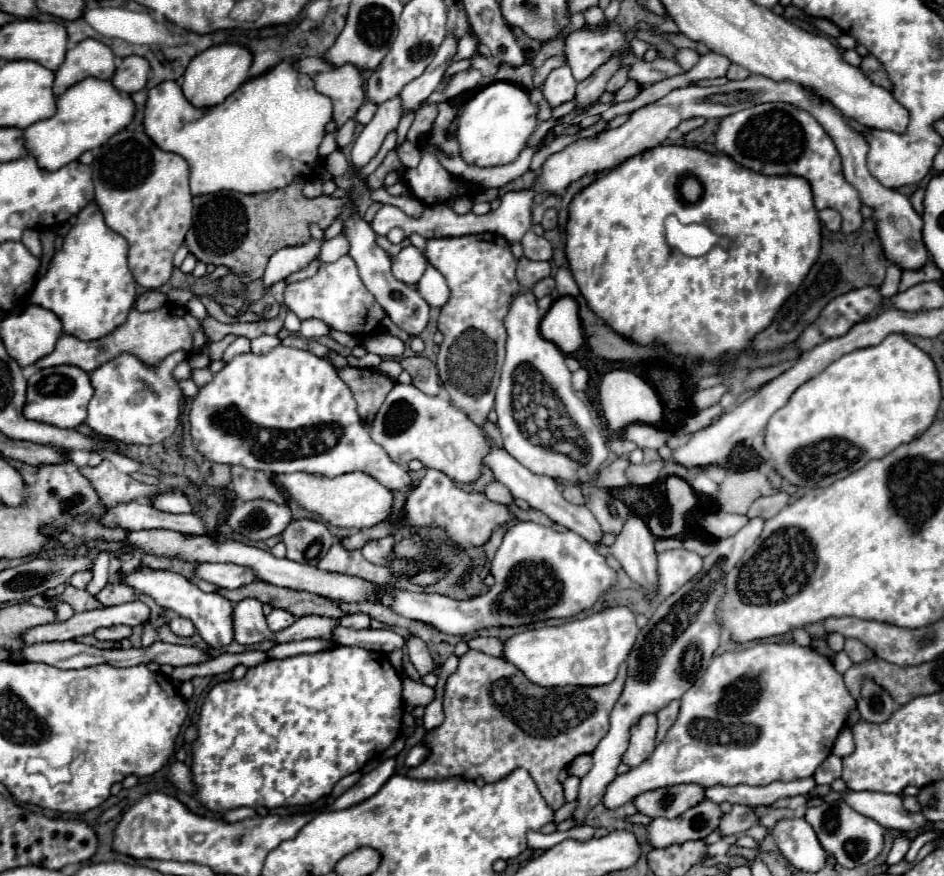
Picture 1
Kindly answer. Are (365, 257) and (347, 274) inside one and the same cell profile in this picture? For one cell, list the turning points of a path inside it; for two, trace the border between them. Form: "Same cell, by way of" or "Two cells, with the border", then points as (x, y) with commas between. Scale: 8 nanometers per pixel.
Two cells, with the border (349, 255), (356, 262), (363, 284), (365, 284), (367, 290), (373, 294), (381, 308), (385, 311), (386, 318)

